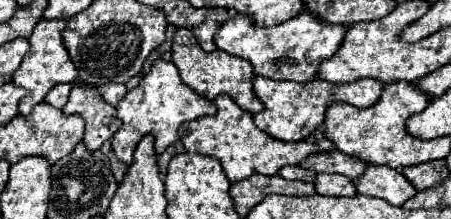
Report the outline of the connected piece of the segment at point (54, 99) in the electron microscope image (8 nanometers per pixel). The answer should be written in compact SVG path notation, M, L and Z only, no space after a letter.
M70 83L56 85L56 87L52 87L52 89L48 91L48 95L44 97L44 101L50 103L50 105L54 105L54 107L58 107L58 109L62 109L62 107L66 105L66 101L68 101L68 93L70 93L70 89L72 89Z

